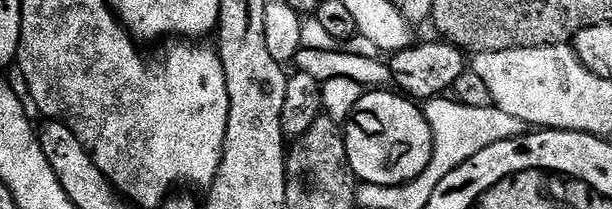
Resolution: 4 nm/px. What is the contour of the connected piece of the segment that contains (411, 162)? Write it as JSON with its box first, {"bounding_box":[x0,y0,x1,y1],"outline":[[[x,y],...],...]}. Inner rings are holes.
{"bounding_box":[344,90,433,188],"outline":[[[389,90],[366,91],[359,106],[344,121],[347,158],[361,184],[400,188],[427,170],[433,153],[433,135],[424,111],[410,97],[385,91]]]}

